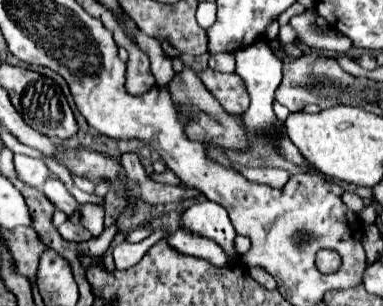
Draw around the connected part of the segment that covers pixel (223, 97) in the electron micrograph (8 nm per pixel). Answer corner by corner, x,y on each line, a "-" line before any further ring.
207,68
199,78
229,114
241,114
249,108
249,94
239,74
223,74

